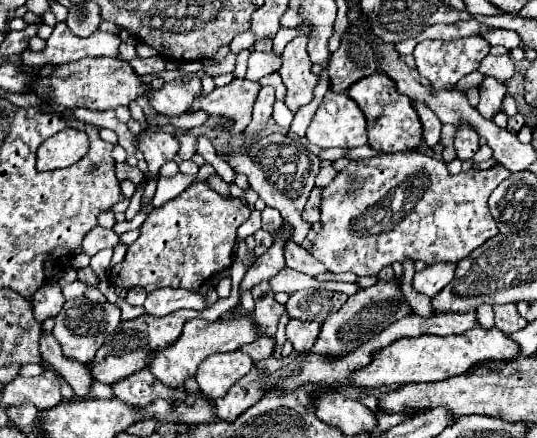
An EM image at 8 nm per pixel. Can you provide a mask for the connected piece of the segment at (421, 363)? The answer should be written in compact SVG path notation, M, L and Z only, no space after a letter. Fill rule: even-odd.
M475 326L471 330L467 330L465 334L457 334L457 336L417 336L417 338L401 338L397 342L393 342L391 346L387 346L385 350L381 350L381 354L377 354L377 358L365 368L365 370L357 370L357 374L349 376L349 382L345 384L355 384L361 388L377 388L383 384L389 386L403 386L409 382L437 382L437 380L445 380L457 374L465 374L469 368L479 366L487 360L501 360L501 362L511 362L519 358L519 346L517 342L513 342L507 334L503 334L497 328L485 330L481 326Z

